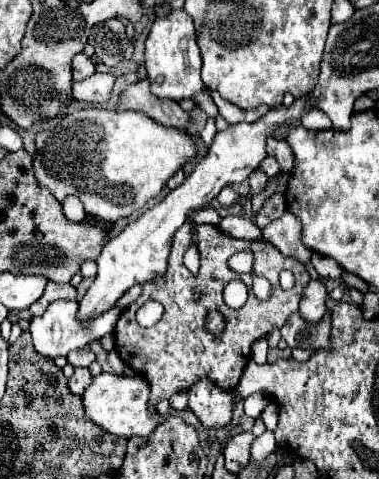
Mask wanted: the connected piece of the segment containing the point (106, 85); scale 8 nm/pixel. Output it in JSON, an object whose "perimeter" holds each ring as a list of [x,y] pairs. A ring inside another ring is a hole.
{"perimeter":[[[96,72],[96,74],[90,76],[88,80],[84,80],[84,82],[74,82],[74,84],[72,84],[74,98],[76,98],[76,100],[84,100],[84,102],[92,102],[92,104],[106,102],[106,100],[110,98],[114,80],[116,80],[114,74],[100,74],[100,72]]]}

